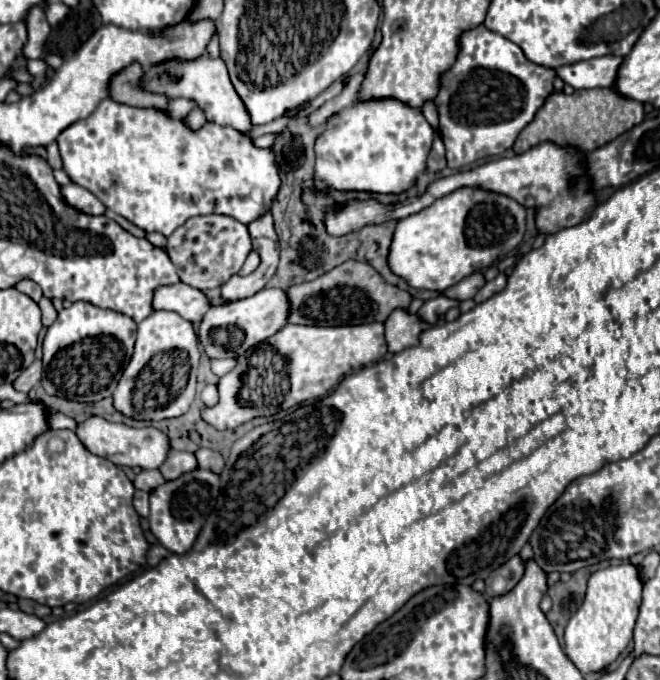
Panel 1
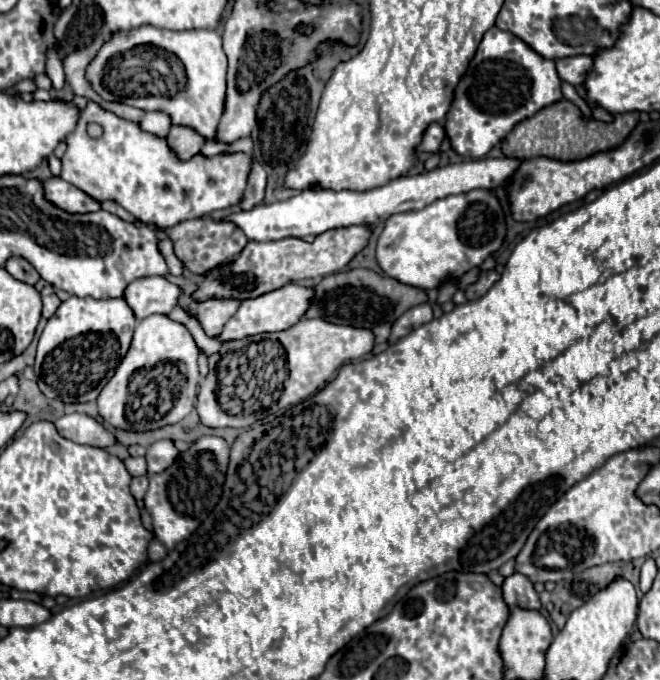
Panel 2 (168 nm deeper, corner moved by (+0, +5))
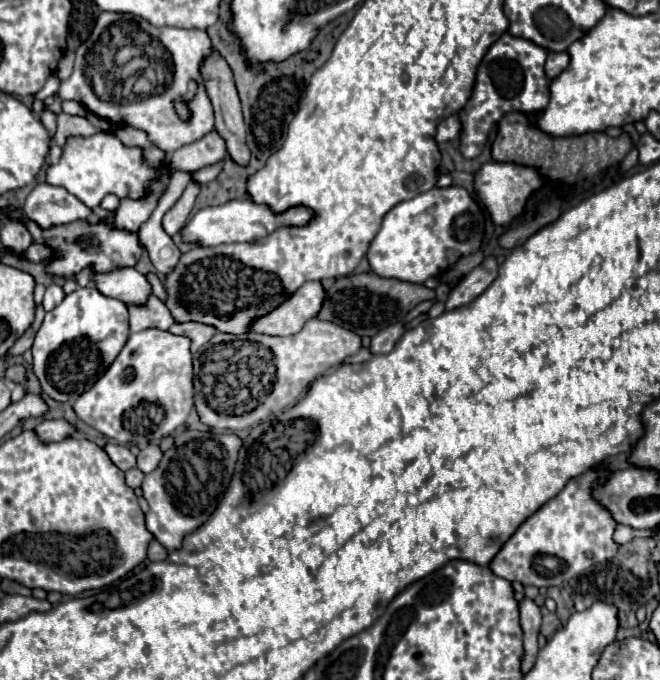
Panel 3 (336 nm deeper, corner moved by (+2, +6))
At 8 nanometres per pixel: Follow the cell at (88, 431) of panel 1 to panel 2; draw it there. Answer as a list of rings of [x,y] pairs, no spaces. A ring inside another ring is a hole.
[[[66,414],[54,422],[60,436],[76,442],[76,444],[88,444],[96,448],[106,448],[116,442],[116,438],[104,430],[102,424],[98,424],[94,418],[86,414]]]

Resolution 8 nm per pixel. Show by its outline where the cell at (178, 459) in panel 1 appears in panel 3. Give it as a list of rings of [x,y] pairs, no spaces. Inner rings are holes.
[[[148,445],[144,447],[140,453],[138,453],[138,469],[142,473],[152,473],[156,469],[156,465],[160,463],[160,457],[162,457],[162,449],[158,445]]]

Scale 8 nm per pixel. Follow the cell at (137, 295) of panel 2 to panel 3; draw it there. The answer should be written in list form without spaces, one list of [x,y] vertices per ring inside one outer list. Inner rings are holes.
[[[132,267],[94,275],[94,283],[102,295],[120,299],[126,305],[144,305],[152,295],[152,285],[148,283],[146,275]]]

